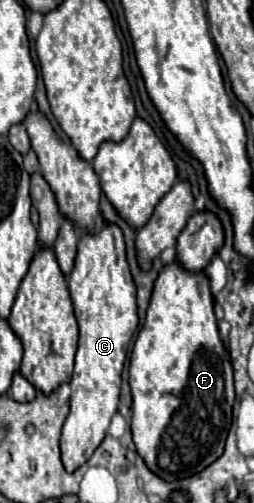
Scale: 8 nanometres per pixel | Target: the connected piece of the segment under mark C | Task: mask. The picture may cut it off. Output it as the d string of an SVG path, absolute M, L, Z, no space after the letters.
M104 223L98 233L80 235L74 269L68 275L68 287L80 325L80 341L70 381L70 413L62 427L60 449L64 467L74 471L90 459L94 449L106 437L110 419L118 409L120 375L128 345L138 329L136 285L126 261L124 235L116 223Z

